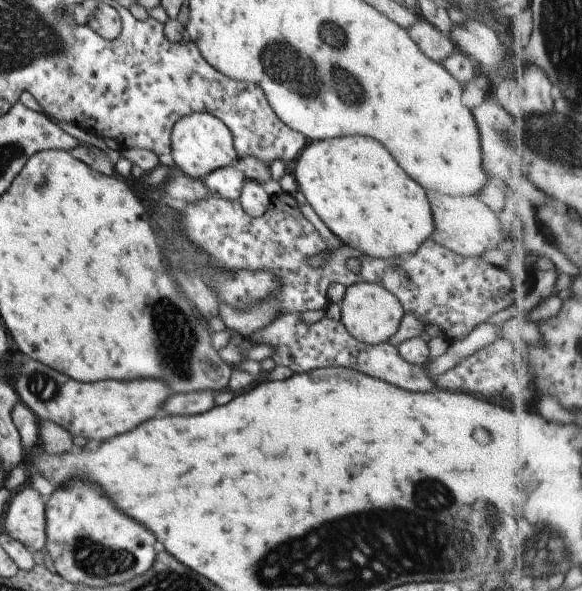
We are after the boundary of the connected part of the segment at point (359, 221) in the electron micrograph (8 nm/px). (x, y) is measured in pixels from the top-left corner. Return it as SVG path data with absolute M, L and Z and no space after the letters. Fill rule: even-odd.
M341 136L309 142L297 157L295 181L298 191L327 225L329 231L351 249L379 259L403 258L405 253L415 253L423 241L433 233L433 212L427 201L426 189L413 181L395 157L376 139L367 136Z

